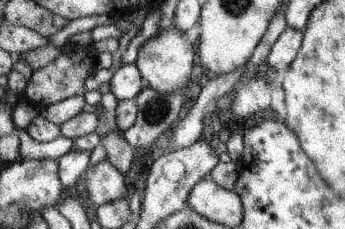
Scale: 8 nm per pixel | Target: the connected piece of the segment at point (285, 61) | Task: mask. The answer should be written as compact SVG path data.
M286 27L281 36L275 41L275 44L273 44L272 50L267 57L266 63L269 68L285 71L297 58L298 52L301 50L300 46L303 37L304 31L296 31Z

